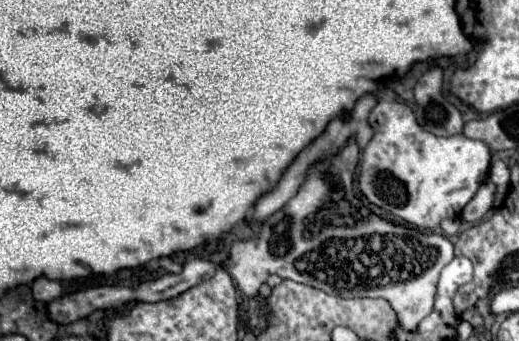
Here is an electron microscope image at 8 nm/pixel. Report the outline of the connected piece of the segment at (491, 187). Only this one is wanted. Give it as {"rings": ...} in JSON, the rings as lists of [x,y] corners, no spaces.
{"rings":[[[485,181],[479,191],[475,193],[475,197],[467,203],[467,207],[461,211],[461,219],[463,221],[469,221],[469,223],[475,223],[475,221],[481,221],[491,209],[493,209],[493,201],[495,201],[495,193],[497,193],[497,187],[493,181]]]}

